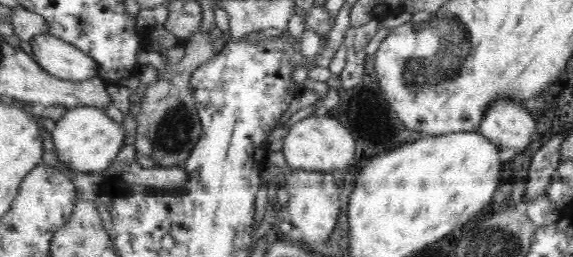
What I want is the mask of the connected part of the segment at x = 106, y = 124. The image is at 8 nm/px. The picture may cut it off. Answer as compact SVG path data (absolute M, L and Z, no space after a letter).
M79 106L67 112L50 128L55 154L62 166L83 174L104 174L111 166L120 148L123 148L125 131L121 123L113 121L100 108Z

